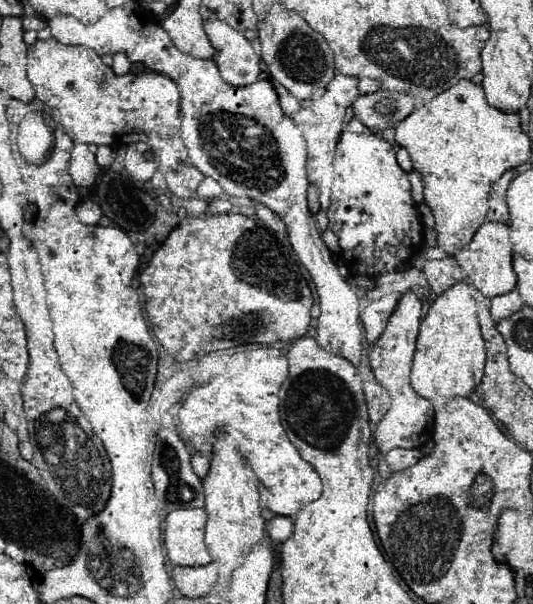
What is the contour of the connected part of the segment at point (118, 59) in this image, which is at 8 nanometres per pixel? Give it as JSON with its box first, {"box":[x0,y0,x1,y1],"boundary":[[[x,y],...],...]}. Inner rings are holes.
{"box":[111,53,131,75],"boundary":[[[117,53],[117,55],[113,57],[111,69],[113,69],[117,75],[127,75],[127,71],[131,69],[131,63],[129,63],[129,59],[127,59],[123,53]]]}

